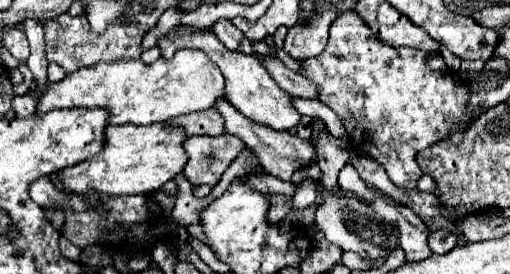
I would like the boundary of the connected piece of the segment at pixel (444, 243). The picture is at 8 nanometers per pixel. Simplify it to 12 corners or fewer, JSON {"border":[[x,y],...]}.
{"border":[[449,229],[429,235],[433,253],[447,253],[457,245]]}

